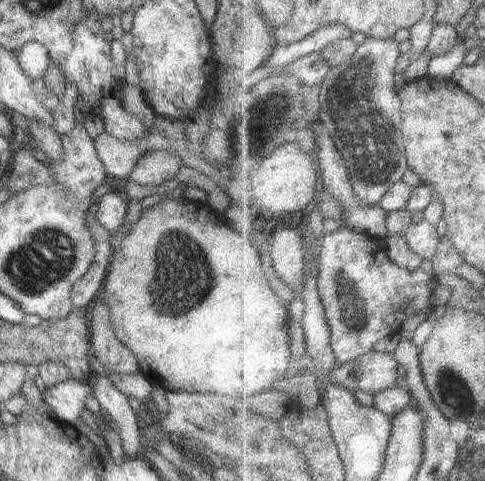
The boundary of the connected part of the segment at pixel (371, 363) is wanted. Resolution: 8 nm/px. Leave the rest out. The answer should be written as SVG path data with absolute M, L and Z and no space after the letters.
M372 350L357 360L337 366L331 379L354 393L378 395L398 386L401 366L394 353Z

